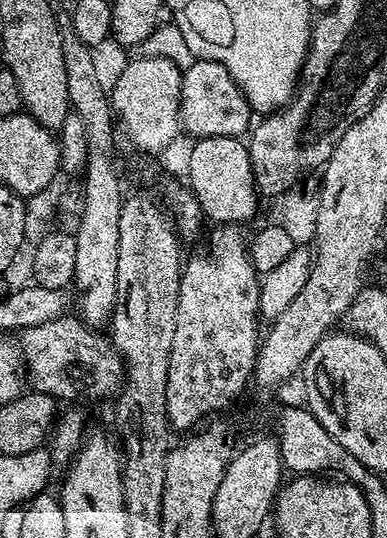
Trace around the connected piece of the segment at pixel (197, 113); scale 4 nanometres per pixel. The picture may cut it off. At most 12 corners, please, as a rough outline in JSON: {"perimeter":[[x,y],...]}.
{"perimeter":[[225,67],[180,76],[180,121],[196,139],[240,137],[252,108]]}

